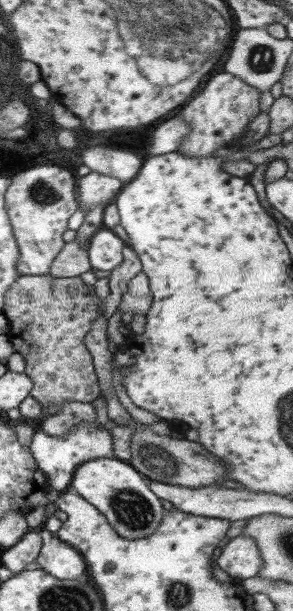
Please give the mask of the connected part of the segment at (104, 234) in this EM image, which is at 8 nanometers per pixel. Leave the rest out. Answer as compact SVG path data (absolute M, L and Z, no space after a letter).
M103 228L91 238L88 249L91 264L98 270L116 269L124 261L123 249L126 245L112 229Z

